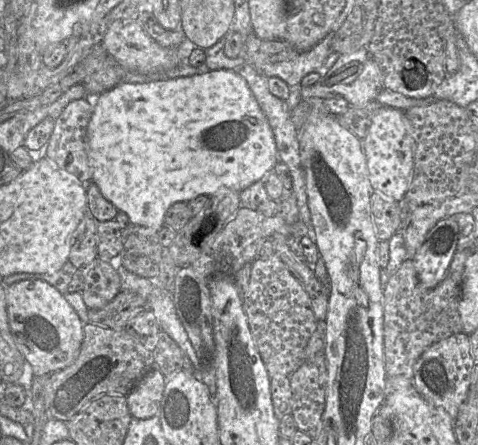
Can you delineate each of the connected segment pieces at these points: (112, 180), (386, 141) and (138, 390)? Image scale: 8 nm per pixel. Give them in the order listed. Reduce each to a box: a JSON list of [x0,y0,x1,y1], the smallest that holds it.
[[86,70,278,232],[363,106,415,199],[126,367,165,419]]

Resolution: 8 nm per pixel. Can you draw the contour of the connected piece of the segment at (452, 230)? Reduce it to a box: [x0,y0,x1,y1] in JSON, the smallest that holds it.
[413,215,460,289]

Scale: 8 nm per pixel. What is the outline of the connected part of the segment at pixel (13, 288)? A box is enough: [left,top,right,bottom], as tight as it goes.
[6,279,84,376]

